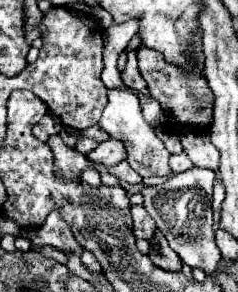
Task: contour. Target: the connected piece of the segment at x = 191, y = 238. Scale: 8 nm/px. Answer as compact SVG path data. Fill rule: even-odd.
M191 168L189 172L177 174L167 180L167 184L145 186L143 188L143 206L149 216L157 222L157 228L167 238L169 246L183 258L183 264L191 268L205 270L207 276L213 276L217 264L221 260L221 252L215 244L215 230L211 218L211 196L213 196L213 180L215 172L207 168Z

